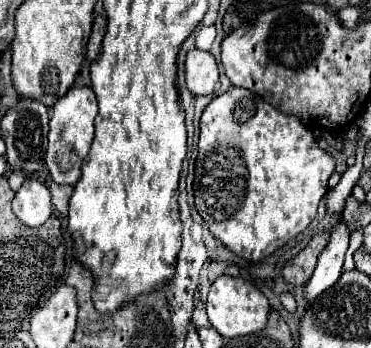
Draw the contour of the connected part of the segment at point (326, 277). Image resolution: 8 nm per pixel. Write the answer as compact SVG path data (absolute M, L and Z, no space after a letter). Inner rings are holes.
M341 221L341 223L337 223L335 231L331 233L331 243L319 255L319 263L317 263L311 279L305 283L303 299L305 299L307 307L339 281L341 271L343 271L343 255L345 255L347 247L349 247L349 229Z

